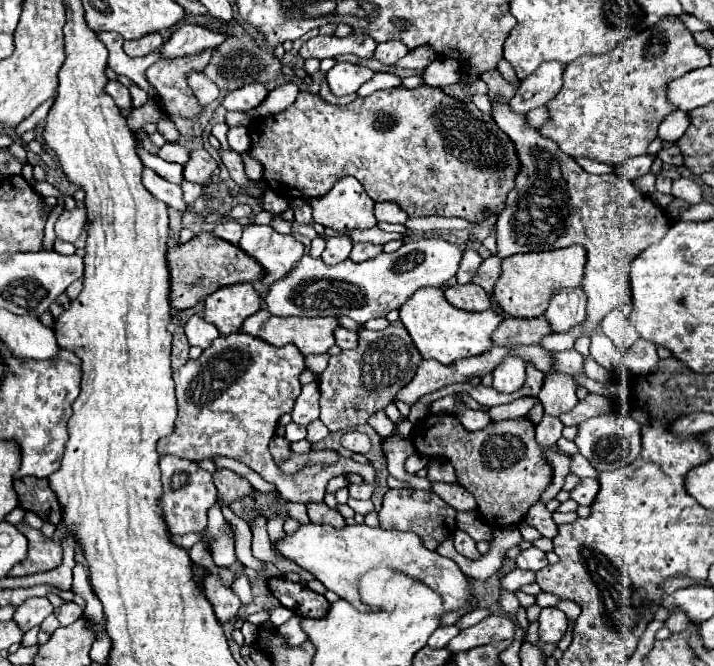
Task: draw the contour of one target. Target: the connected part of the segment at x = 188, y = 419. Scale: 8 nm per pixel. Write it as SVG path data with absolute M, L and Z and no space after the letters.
M244 332L218 336L200 358L188 360L174 372L178 418L174 432L158 440L158 454L172 454L188 460L206 460L214 456L240 460L266 482L274 484L284 500L300 502L304 506L320 502L326 494L328 480L344 472L356 472L364 482L372 484L376 476L374 466L358 464L352 458L342 458L334 466L310 466L296 474L282 474L274 464L268 452L268 442L274 436L278 418L294 408L302 388L298 380L302 370L304 356L296 346L270 346Z

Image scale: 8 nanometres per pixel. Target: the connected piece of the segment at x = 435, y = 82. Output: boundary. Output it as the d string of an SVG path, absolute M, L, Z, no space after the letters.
M434 60L422 72L422 80L424 80L424 84L434 86L434 88L444 88L444 86L460 82L458 62L454 62L454 60Z

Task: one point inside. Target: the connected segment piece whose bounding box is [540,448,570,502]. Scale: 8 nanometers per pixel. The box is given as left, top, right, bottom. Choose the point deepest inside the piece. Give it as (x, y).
(560, 464)

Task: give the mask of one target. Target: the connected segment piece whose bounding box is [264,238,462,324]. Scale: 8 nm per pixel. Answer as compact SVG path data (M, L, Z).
M436 238L406 242L392 254L382 252L380 256L360 264L346 258L334 266L326 266L320 258L304 254L286 278L270 286L264 302L266 308L278 316L348 316L354 322L364 324L400 308L418 288L442 288L456 274L460 256L462 250L458 246Z

